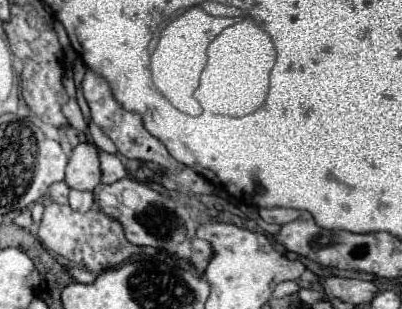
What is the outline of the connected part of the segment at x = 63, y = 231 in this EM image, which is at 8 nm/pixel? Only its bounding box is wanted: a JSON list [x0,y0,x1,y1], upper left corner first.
[38,202,158,274]

